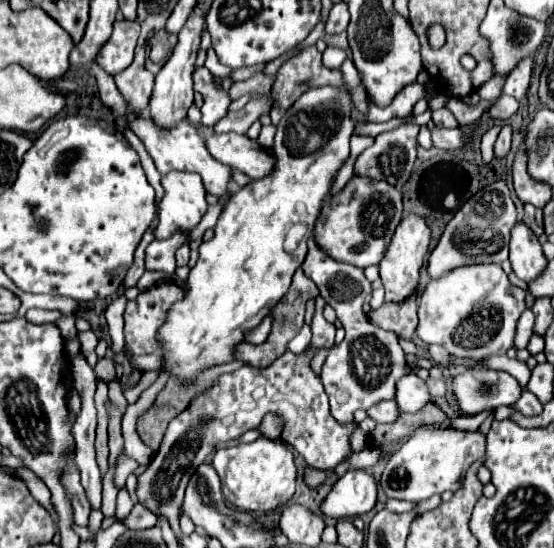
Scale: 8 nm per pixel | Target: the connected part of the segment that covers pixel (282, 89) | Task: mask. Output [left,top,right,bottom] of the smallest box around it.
[270,46,342,124]

